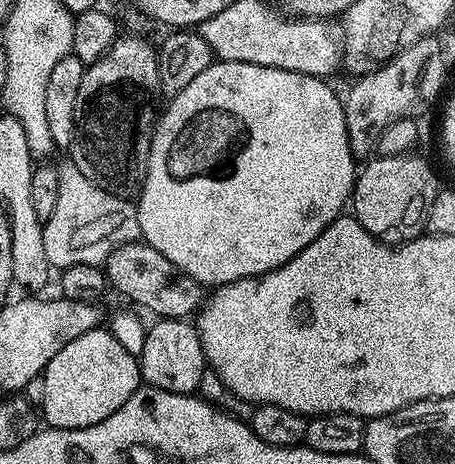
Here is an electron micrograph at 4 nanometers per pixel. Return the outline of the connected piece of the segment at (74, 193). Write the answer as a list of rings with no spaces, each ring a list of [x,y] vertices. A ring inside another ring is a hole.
[[[64,163],[59,167],[61,193],[57,193],[57,206],[53,208],[53,217],[43,223],[47,262],[55,269],[78,263],[106,264],[115,248],[140,238],[136,204],[93,185],[93,181],[89,181],[89,177],[85,177],[74,163]]]

